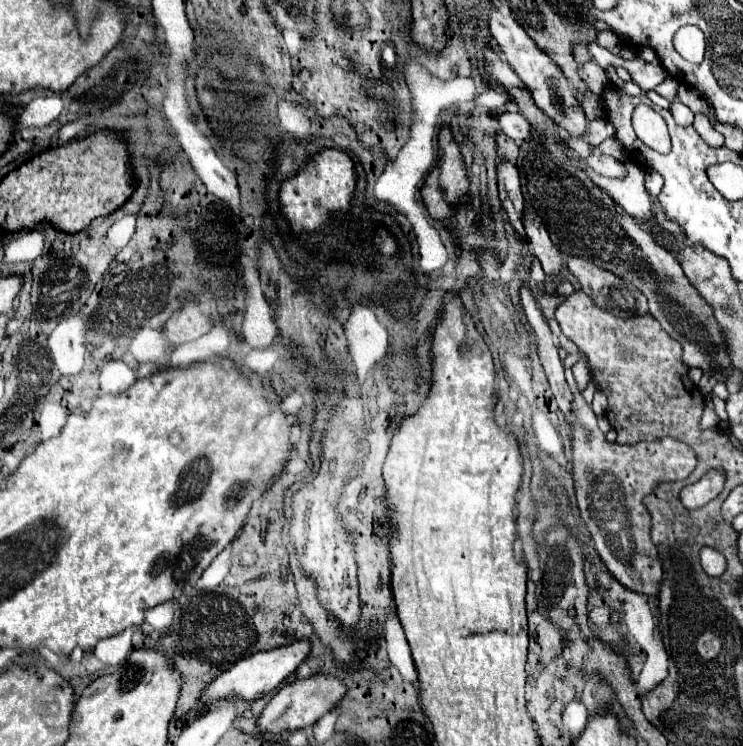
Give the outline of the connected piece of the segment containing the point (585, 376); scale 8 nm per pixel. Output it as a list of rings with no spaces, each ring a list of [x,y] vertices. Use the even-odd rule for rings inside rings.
[[[576,364],[572,368],[572,372],[574,372],[574,378],[578,382],[578,390],[584,392],[586,386],[588,386],[588,382],[590,382],[590,368],[588,368],[588,364]]]

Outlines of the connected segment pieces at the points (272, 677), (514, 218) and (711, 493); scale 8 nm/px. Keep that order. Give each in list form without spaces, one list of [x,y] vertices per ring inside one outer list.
[[[296,640],[296,642],[290,642],[286,646],[278,646],[278,648],[270,648],[270,650],[262,650],[262,652],[256,652],[248,658],[242,658],[238,660],[230,670],[226,670],[224,674],[220,674],[206,690],[204,690],[204,696],[202,700],[204,702],[212,702],[212,700],[218,700],[218,698],[230,698],[230,696],[240,696],[244,700],[258,700],[262,698],[264,694],[276,690],[284,678],[292,676],[296,672],[296,668],[306,660],[306,656],[310,654],[310,640]]]
[[[500,162],[498,164],[498,192],[500,192],[500,200],[502,200],[502,208],[506,210],[512,228],[526,238],[524,234],[524,198],[520,192],[520,176],[516,172],[516,168],[508,162]]]
[[[710,470],[708,474],[702,476],[700,482],[686,486],[680,492],[680,500],[686,508],[700,508],[704,504],[708,504],[710,500],[714,500],[722,488],[724,488],[724,480],[726,480],[726,472],[724,470]]]

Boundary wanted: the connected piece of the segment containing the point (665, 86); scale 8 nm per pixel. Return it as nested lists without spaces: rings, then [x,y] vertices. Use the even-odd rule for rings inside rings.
[[[666,76],[666,80],[656,86],[655,91],[664,96],[664,98],[668,98],[668,100],[674,100],[674,96],[678,94],[678,80],[676,78],[672,78],[672,76]]]

